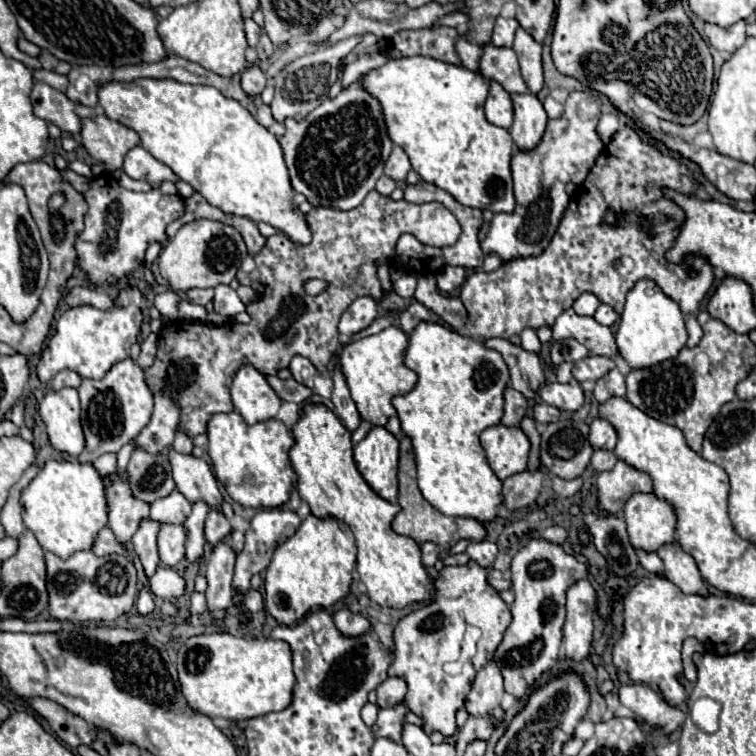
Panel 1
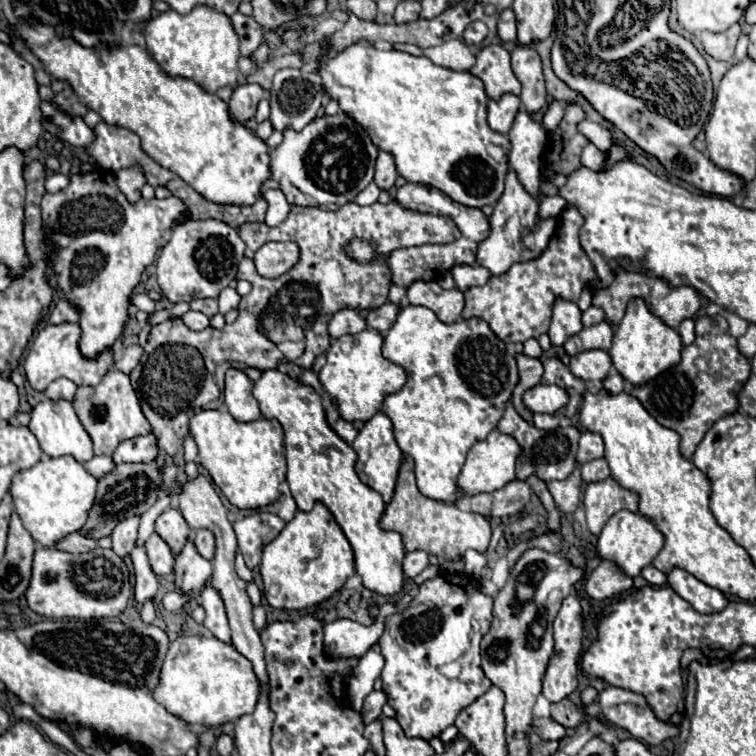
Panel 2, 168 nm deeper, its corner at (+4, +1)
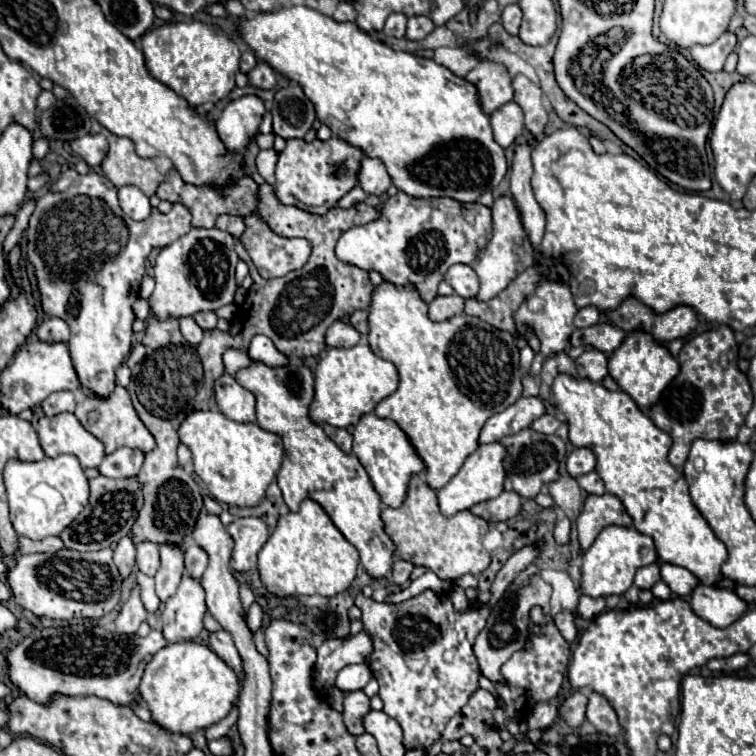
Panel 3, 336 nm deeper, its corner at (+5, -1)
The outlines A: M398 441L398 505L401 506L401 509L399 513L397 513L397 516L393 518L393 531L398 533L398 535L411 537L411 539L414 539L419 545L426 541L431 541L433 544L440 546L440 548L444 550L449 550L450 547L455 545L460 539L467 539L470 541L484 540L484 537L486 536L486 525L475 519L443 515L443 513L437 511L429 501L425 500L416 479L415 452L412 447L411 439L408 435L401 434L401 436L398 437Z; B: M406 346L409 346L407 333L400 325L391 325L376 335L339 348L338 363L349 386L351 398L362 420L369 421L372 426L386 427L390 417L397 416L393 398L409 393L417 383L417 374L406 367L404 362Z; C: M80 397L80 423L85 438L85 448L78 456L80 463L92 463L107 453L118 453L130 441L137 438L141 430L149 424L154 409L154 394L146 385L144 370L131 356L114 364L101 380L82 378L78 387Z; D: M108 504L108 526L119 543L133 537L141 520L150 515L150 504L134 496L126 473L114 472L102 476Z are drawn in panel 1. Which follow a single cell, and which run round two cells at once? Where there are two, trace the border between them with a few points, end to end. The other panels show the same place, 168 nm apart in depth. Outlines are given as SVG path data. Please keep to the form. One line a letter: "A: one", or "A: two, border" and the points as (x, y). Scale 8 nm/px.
A: one
B: one
C: one
D: one

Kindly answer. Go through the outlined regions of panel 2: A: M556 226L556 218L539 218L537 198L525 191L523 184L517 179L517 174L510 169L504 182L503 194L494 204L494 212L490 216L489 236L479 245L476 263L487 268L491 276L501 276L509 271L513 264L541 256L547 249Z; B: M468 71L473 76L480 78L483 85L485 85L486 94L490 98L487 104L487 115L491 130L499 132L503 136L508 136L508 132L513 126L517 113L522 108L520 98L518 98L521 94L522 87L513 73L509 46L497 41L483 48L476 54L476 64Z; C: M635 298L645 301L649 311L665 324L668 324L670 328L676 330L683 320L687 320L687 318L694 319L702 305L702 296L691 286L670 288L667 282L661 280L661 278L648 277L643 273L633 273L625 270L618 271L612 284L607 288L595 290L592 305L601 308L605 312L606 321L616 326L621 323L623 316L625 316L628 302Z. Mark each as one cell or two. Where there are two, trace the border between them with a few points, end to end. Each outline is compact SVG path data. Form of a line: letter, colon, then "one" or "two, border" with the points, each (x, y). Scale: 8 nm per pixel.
A: one
B: two, border (517, 97), (513, 93), (504, 93), (498, 99), (490, 100)
C: one

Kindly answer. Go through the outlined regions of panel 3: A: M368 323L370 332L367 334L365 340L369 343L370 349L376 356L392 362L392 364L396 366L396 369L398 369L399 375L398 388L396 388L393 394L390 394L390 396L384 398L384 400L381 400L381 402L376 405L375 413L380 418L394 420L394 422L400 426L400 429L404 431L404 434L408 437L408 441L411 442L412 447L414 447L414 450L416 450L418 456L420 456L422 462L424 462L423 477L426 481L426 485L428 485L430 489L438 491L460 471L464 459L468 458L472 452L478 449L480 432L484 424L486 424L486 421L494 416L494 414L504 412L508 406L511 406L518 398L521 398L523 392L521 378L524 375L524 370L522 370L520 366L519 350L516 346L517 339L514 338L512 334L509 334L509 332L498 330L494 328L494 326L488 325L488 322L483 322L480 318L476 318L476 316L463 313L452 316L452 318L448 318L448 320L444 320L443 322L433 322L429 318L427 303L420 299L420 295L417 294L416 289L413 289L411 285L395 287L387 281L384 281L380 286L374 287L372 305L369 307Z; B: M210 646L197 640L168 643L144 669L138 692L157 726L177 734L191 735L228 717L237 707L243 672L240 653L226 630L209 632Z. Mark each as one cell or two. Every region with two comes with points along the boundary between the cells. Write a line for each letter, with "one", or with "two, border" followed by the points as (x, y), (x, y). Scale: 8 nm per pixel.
A: one
B: two, border (209, 647), (234, 670), (237, 677), (241, 680)

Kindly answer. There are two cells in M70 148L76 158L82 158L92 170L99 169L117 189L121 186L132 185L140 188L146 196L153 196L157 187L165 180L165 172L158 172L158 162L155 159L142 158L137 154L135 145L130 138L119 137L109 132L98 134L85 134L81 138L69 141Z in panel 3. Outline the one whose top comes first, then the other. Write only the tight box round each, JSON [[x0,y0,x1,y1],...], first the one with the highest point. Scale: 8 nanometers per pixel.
[[69,132,109,170],[99,132,165,196]]

